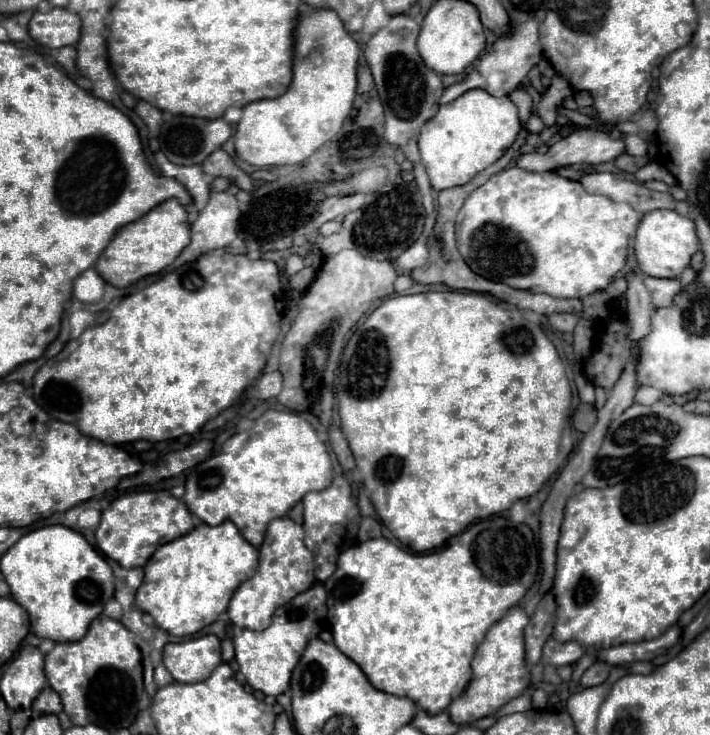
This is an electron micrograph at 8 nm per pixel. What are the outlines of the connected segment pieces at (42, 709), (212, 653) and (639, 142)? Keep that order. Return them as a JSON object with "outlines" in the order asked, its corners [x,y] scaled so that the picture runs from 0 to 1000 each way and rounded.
{"outlines":[[[[63,935],[58,940],[58,946],[46,954],[46,970],[49,973],[61,973],[61,970],[86,970],[89,967],[89,959],[86,959],[86,951],[83,946],[72,937],[72,935]]],[[[303,864],[238,875],[230,883],[230,905],[252,929],[289,927],[311,899],[311,872]]],[[[886,184],[880,189],[880,197],[883,197],[886,211],[908,211],[911,208],[911,195],[900,184]]]]}

